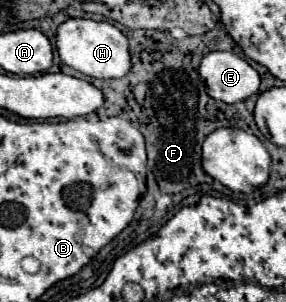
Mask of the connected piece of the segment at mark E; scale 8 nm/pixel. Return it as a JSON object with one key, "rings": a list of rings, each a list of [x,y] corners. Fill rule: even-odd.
{"rings":[[[228,51],[206,53],[200,61],[200,77],[206,83],[208,95],[224,103],[246,101],[260,87],[258,71]]]}

